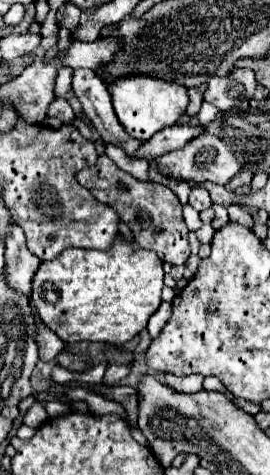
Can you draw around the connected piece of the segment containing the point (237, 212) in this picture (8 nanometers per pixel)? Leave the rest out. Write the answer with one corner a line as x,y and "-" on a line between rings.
229,205
227,209
229,209
229,219
231,219
231,221
241,223
241,225
253,229
253,217
251,217
241,205

